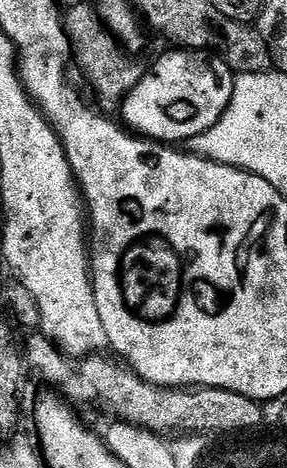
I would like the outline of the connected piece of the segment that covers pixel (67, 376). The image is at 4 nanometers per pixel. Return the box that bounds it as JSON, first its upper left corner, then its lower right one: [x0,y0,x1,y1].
[23,336,262,434]

